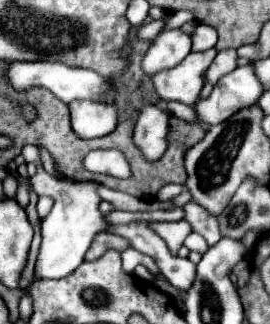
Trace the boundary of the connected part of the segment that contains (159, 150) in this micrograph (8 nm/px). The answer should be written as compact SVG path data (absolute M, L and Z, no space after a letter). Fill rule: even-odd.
M147 103L139 111L135 125L135 143L149 161L157 161L167 149L167 113L159 111L155 103Z

